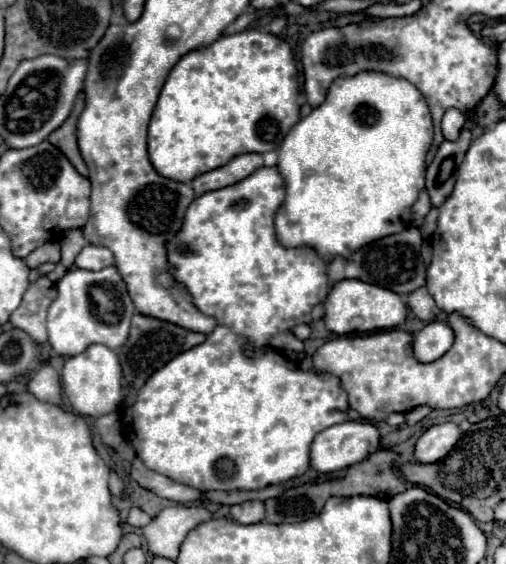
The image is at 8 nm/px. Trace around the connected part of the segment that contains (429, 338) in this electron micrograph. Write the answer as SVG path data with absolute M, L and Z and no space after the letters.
M430 322L414 334L412 352L418 362L434 362L444 356L452 346L452 328L446 322Z

